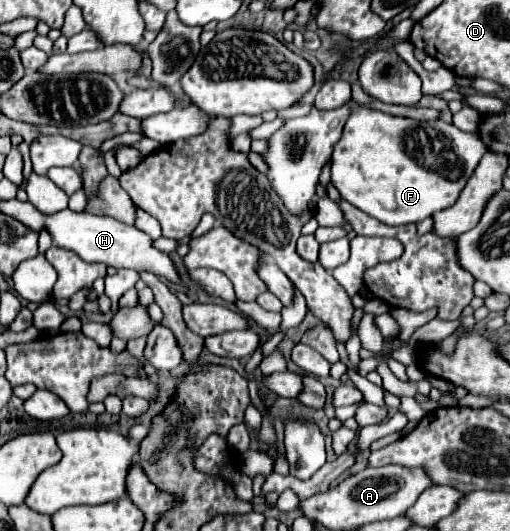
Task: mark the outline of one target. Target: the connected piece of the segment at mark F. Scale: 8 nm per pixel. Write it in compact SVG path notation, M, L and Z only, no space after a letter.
M353 104L353 112L343 128L341 140L333 148L331 156L331 182L337 186L339 194L365 214L377 218L387 226L407 226L419 224L421 220L433 216L455 204L463 186L471 178L479 160L487 148L479 140L479 134L463 132L453 124L443 120L409 120L389 114L369 110L367 106Z

